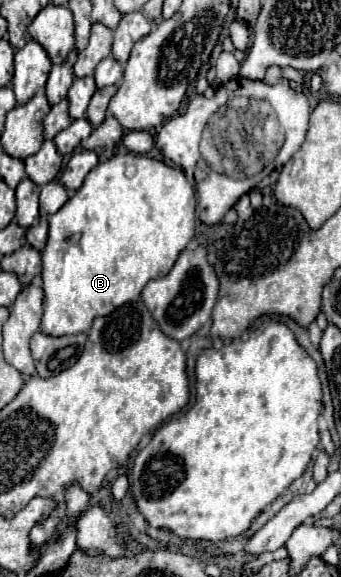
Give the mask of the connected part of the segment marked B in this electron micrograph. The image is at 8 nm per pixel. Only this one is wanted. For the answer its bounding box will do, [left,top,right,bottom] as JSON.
[41,153,195,337]

